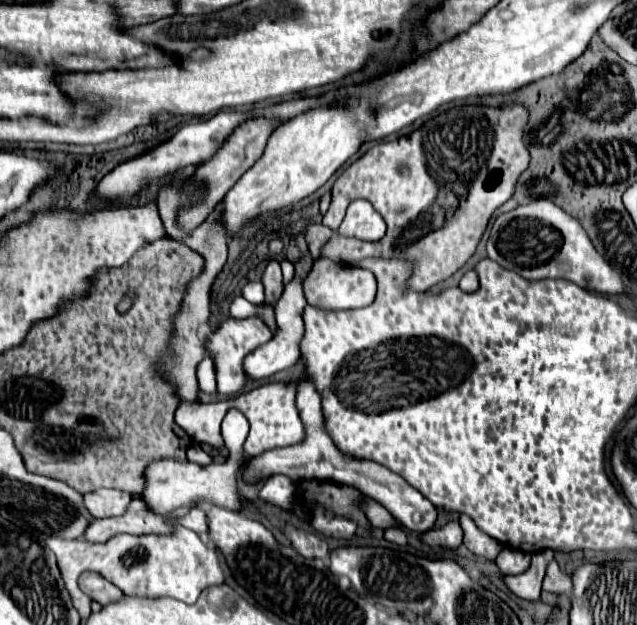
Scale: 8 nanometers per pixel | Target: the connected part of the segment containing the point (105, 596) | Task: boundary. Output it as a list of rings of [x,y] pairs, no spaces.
[[[85,572],[79,578],[79,586],[85,594],[89,594],[93,600],[97,600],[101,606],[113,604],[117,600],[121,600],[125,594],[121,590],[117,590],[117,586],[109,584],[105,578],[101,578],[97,572]]]

